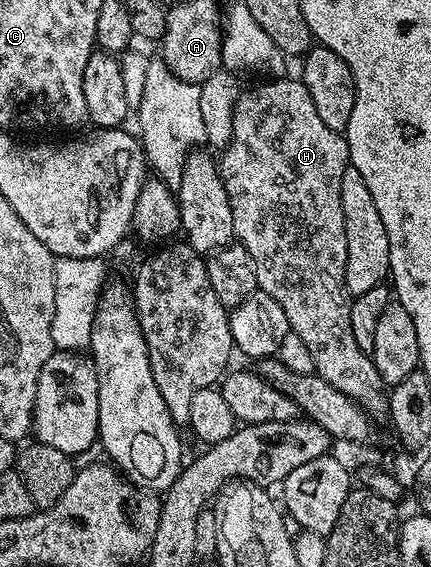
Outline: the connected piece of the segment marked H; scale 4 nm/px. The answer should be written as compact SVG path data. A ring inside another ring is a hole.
M289 78L258 82L258 87L242 90L237 96L233 139L219 155L221 180L227 189L227 201L231 201L233 233L236 242L251 253L258 288L283 305L289 329L311 349L316 375L323 377L327 385L335 385L339 393L347 393L369 416L385 417L389 414L389 391L383 377L379 377L379 369L375 369L372 354L359 349L355 333L351 333L353 299L345 288L347 229L339 185L343 185L343 173L351 166L349 146L342 132L330 129L319 118L315 101L311 101L311 93L300 78Z

